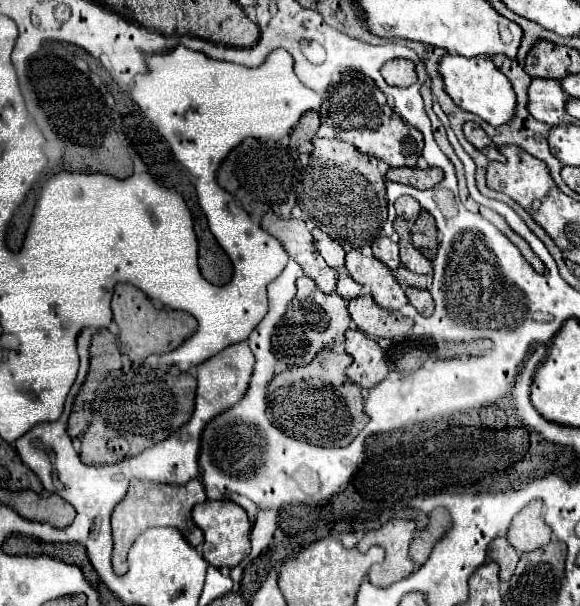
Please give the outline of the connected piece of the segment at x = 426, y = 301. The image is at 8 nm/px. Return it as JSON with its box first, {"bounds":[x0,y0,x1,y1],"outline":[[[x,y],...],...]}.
{"bounds":[406,287,434,317],"outline":[[[408,287],[408,289],[406,289],[406,297],[408,297],[410,305],[414,305],[420,315],[430,317],[430,315],[434,313],[434,301],[432,301],[430,291],[422,291],[422,289]]]}

